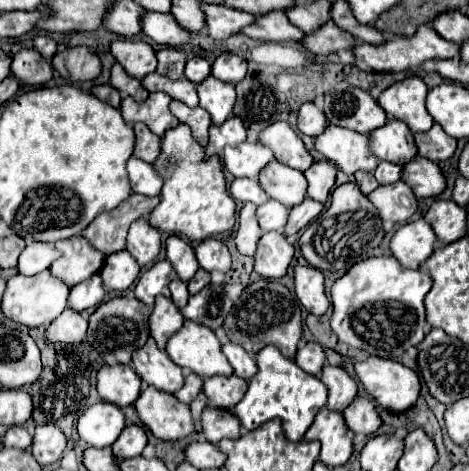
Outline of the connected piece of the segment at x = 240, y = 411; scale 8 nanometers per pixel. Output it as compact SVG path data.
M265 346L255 362L259 372L249 380L249 390L245 398L235 406L235 414L241 420L245 430L255 430L263 422L279 418L283 422L283 432L291 442L299 442L305 430L313 424L315 414L325 406L327 388L321 384L317 376L303 372L293 360L281 356L281 352L273 346Z

